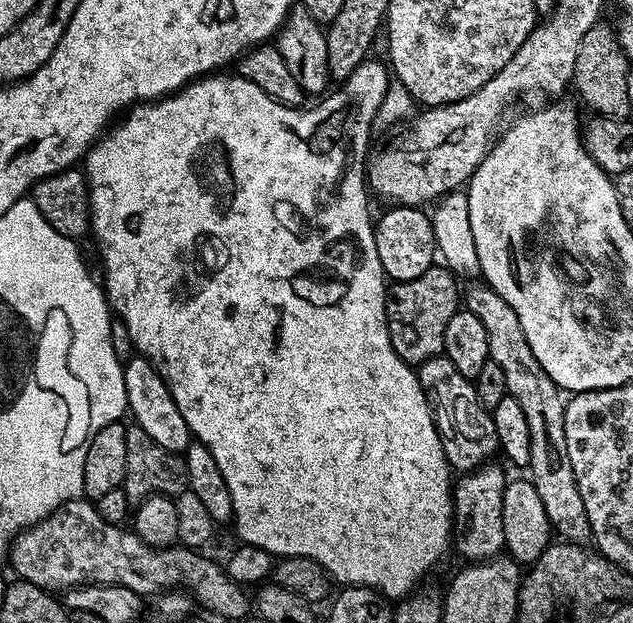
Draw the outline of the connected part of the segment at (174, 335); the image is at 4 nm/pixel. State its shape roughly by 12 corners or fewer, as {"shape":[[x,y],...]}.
{"shape":[[391,86],[89,148],[105,298],[240,542],[400,601],[451,468],[367,190]]}

